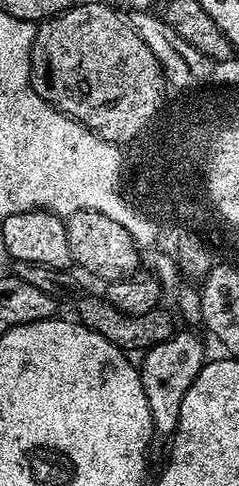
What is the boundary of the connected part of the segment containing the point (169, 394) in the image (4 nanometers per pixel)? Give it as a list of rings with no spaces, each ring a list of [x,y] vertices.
[[[178,330],[170,339],[156,343],[144,352],[142,363],[139,363],[143,393],[147,397],[147,405],[151,409],[153,430],[158,436],[172,436],[177,430],[179,409],[183,405],[183,397],[187,397],[187,389],[195,381],[207,362],[205,347],[189,331]]]

